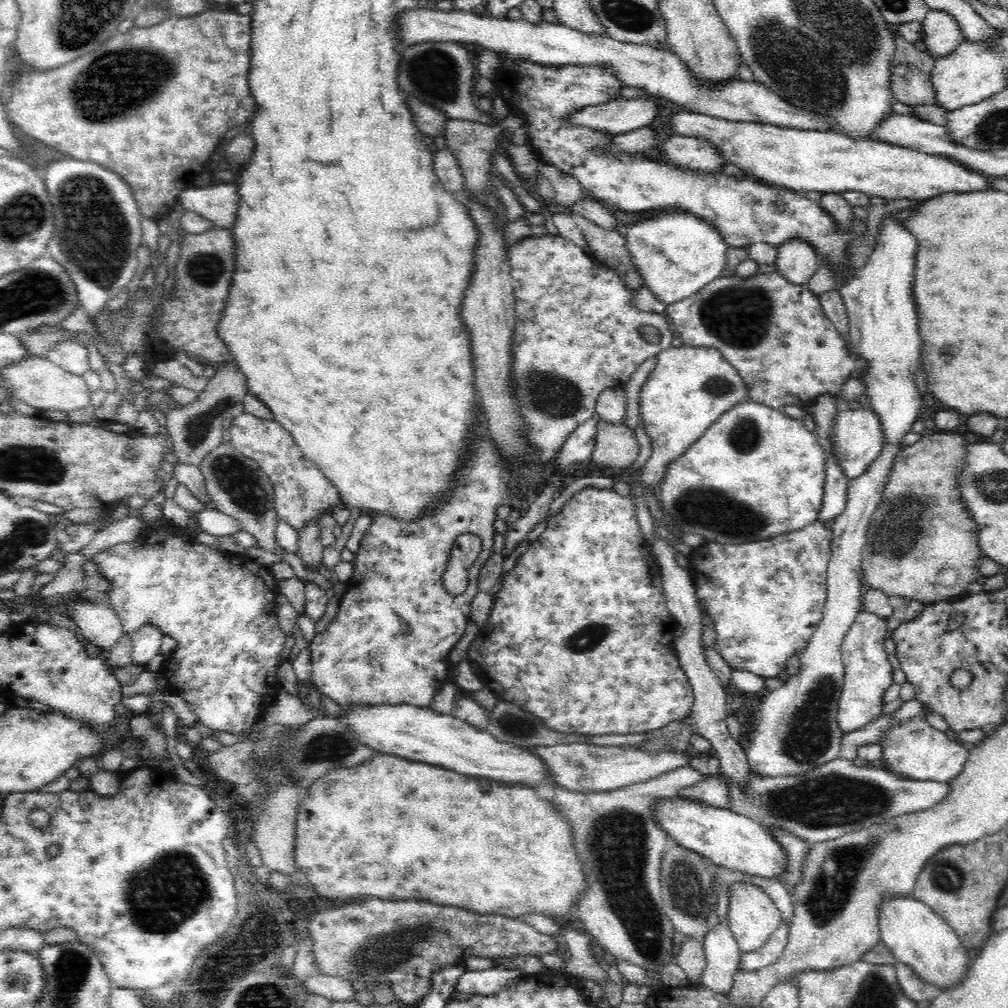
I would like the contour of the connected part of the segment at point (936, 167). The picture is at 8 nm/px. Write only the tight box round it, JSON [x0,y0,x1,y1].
[672,110,992,201]

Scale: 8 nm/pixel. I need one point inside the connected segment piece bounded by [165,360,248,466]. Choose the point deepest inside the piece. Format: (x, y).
(195, 429)

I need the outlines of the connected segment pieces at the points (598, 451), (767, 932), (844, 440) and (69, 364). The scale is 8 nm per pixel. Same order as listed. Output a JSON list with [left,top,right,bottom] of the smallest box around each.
[[591,419,639,472],[728,881,782,952],[831,409,884,479],[45,340,90,376]]

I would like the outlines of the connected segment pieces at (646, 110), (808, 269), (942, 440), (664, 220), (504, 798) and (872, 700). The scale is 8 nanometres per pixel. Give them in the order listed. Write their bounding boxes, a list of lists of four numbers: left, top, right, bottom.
[[568,97,658,134],[775,239,819,284],[862,431,986,604],[626,211,730,304],[294,753,584,931],[836,611,893,734]]

